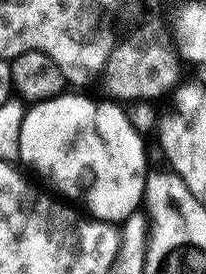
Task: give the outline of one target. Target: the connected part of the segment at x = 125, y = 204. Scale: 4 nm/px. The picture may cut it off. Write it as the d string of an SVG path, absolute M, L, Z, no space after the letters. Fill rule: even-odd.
M64 93L53 97L49 101L41 101L40 103L32 103L24 110L23 120L21 121L21 129L24 133L35 131L35 171L48 183L46 186L52 192L58 193L64 200L74 201L76 204L82 205L85 208L86 214L92 219L100 219L106 223L122 224L124 219L127 219L131 212L140 210L143 203L143 194L145 193L145 181L149 174L147 168L147 147L144 136L139 135L137 129L131 124L130 114L126 110L123 111L118 102L106 101L107 103L98 103L95 99L90 99L87 93Z

